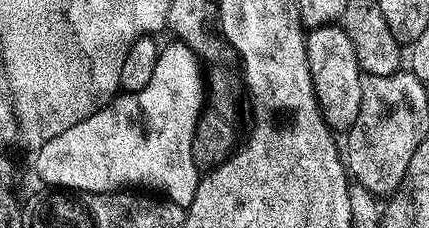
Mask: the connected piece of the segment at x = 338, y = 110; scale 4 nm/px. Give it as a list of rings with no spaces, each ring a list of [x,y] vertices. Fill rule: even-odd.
[[[328,23],[322,27],[312,28],[306,34],[305,48],[315,97],[326,123],[334,132],[348,132],[355,117],[359,117],[359,97],[363,78],[361,66],[355,57],[355,45],[351,45],[351,37],[347,37],[344,27],[337,23]]]

